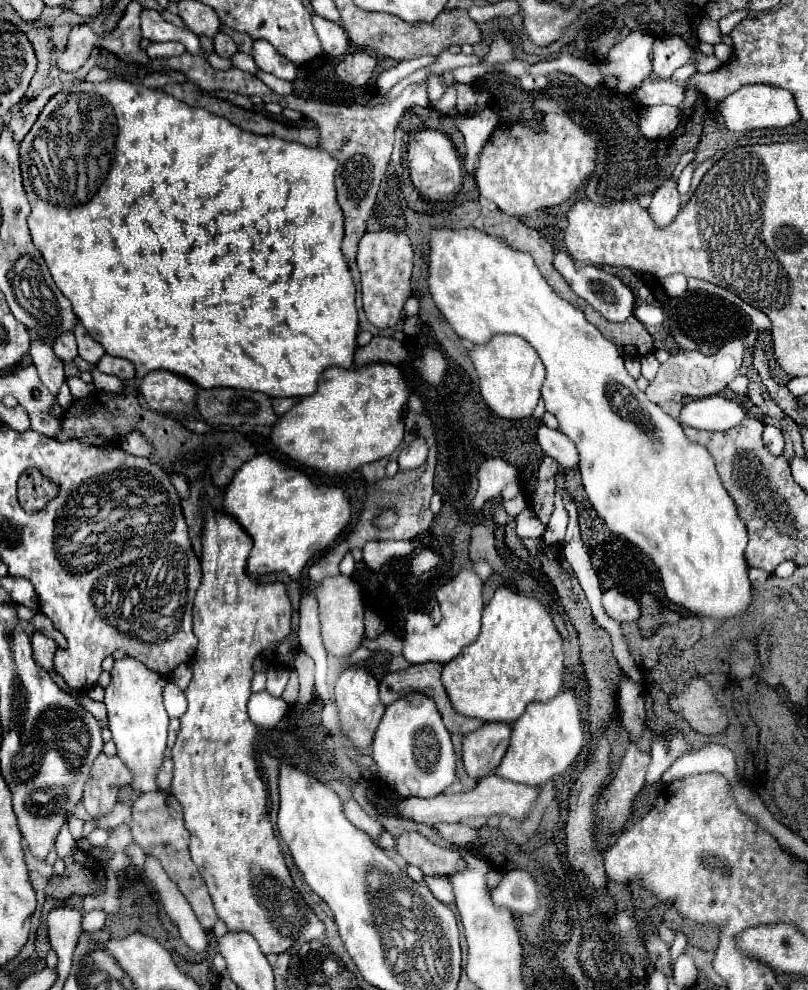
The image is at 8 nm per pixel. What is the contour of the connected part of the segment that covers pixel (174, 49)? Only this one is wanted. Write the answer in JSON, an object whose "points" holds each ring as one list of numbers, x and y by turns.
{"points":[[152,42,146,48,148,58,166,58,166,56,180,56,184,46,180,42]]}

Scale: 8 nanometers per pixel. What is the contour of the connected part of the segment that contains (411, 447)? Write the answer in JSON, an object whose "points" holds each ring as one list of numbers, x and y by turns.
{"points":[[416,438,414,442,406,444,398,456,398,464,400,464,400,470,412,470,420,464,424,464,428,458,428,444,426,440,422,438]]}

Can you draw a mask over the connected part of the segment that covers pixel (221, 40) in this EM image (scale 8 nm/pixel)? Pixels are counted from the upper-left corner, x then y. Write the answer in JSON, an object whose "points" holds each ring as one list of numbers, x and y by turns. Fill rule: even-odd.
{"points":[[218,32,218,34,216,34,216,38,214,38,214,50,216,50,216,54,222,56,222,58,232,58,232,56,238,52,234,40,232,40,226,32]]}

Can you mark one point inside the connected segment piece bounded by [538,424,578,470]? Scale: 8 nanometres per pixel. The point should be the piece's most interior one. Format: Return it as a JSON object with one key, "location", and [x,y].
{"location":[554,443]}

